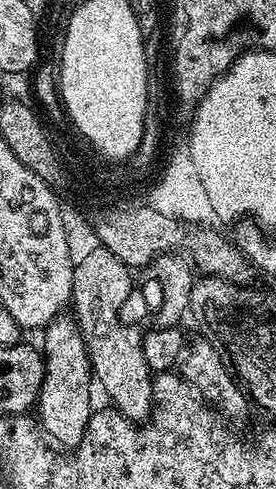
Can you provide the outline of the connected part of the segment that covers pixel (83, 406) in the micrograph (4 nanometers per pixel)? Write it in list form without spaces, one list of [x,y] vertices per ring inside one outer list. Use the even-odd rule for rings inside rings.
[[[59,316],[44,328],[40,353],[46,363],[46,375],[42,377],[42,387],[38,393],[36,411],[41,429],[47,439],[59,442],[62,446],[73,448],[80,444],[90,423],[90,384],[92,371],[89,354],[86,351],[82,334],[73,317]]]

